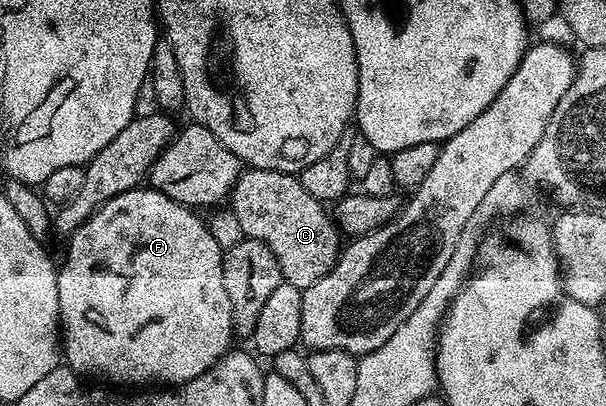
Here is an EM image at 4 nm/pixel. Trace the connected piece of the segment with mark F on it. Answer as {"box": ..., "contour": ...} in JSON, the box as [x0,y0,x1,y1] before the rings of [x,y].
{"box":[56,185,234,385],"contour":[[[139,185],[131,191],[124,192],[120,196],[115,196],[113,199],[106,201],[98,207],[93,215],[85,221],[85,223],[78,228],[71,235],[67,236],[66,243],[68,243],[68,252],[64,255],[64,264],[59,264],[56,272],[56,280],[58,281],[58,309],[60,310],[60,329],[62,332],[62,355],[66,360],[67,366],[71,367],[77,375],[81,377],[92,377],[88,375],[97,375],[97,380],[107,381],[112,385],[120,385],[116,383],[144,383],[140,385],[179,385],[190,381],[194,377],[198,377],[202,373],[206,373],[206,369],[210,369],[222,356],[227,355],[230,348],[233,346],[234,332],[232,329],[232,310],[230,309],[230,297],[226,297],[226,281],[222,277],[222,269],[224,268],[224,252],[225,248],[220,247],[218,240],[212,236],[212,231],[199,219],[197,212],[191,207],[184,207],[180,203],[175,203],[170,197],[166,197],[162,192],[157,191],[151,185]]]}

